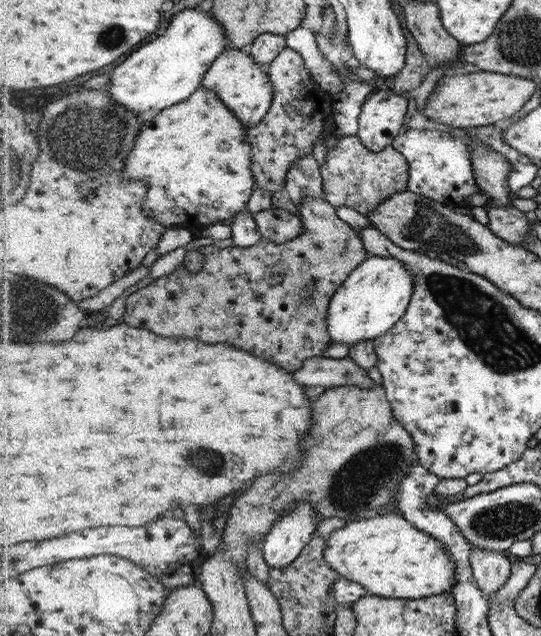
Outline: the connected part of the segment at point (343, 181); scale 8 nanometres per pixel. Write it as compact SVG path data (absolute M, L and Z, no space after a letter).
M341 135L337 139L337 145L327 152L325 162L320 165L324 198L335 209L346 206L367 216L376 212L389 196L408 190L411 165L404 153L397 152L391 145L381 152L373 152L357 135Z

